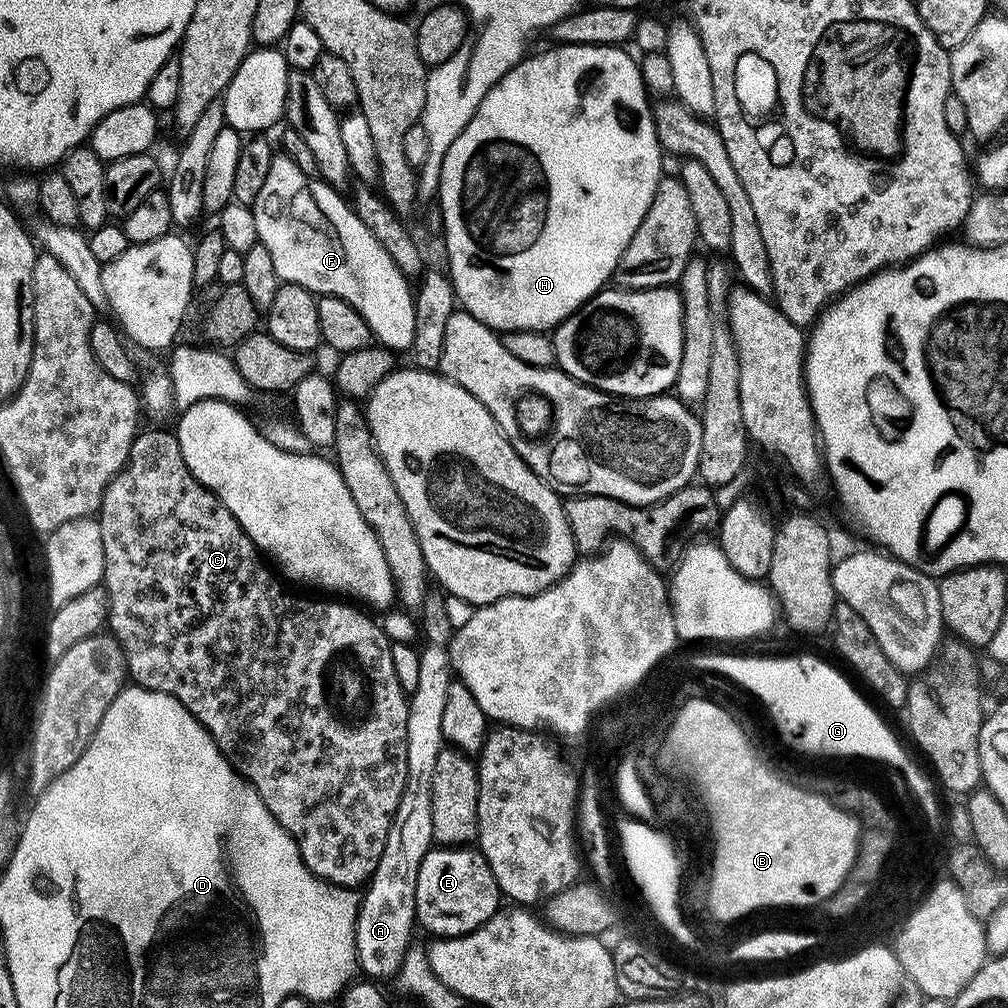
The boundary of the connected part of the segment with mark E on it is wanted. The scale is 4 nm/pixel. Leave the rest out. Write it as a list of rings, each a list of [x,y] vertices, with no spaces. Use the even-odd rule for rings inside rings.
[[[434,846],[424,856],[416,881],[417,925],[436,938],[452,938],[481,927],[501,907],[502,893],[489,863],[470,846]]]

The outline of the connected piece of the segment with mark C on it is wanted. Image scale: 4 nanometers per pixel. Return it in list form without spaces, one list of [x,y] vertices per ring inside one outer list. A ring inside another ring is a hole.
[[[152,428],[149,432],[137,431],[123,470],[106,486],[98,519],[104,551],[102,588],[108,597],[106,624],[111,635],[116,637],[116,643],[124,651],[127,675],[131,679],[133,676],[136,679],[133,681],[139,687],[165,692],[182,702],[186,710],[190,710],[193,718],[211,734],[221,752],[234,758],[244,779],[256,789],[274,819],[292,835],[312,873],[320,880],[327,880],[328,883],[343,888],[359,889],[367,885],[382,858],[387,834],[394,821],[395,811],[398,810],[407,778],[409,697],[394,674],[392,644],[383,627],[377,621],[375,624],[367,616],[367,611],[351,603],[341,602],[336,598],[307,600],[304,596],[287,592],[280,585],[281,577],[272,576],[271,570],[264,565],[265,557],[248,537],[246,530],[242,530],[238,518],[234,518],[230,510],[226,510],[224,503],[209,488],[202,486],[198,478],[194,478],[194,474],[190,474],[186,458],[182,458],[182,450],[178,446],[178,438],[171,431],[163,432],[160,428]]]

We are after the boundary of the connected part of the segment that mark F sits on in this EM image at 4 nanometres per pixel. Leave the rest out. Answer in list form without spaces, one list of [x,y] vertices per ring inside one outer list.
[[[273,155],[266,182],[252,205],[257,239],[261,247],[271,254],[276,276],[285,283],[302,285],[313,295],[342,298],[362,314],[373,337],[385,348],[395,352],[411,349],[416,334],[416,304],[409,277],[397,268],[385,246],[358,218],[349,201],[346,202],[336,193],[339,191],[333,190],[331,185],[324,182],[313,188],[305,186],[306,180],[300,170],[301,165],[290,156]]]

